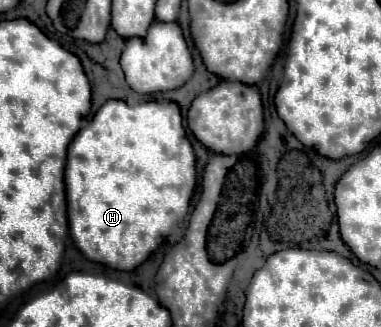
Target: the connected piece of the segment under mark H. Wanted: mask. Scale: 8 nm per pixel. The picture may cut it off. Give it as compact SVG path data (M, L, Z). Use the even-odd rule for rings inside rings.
M109 99L69 145L65 165L69 231L81 253L113 269L131 271L143 263L161 243L165 231L185 219L197 185L195 151L185 135L179 103L143 101L129 107L121 99Z

